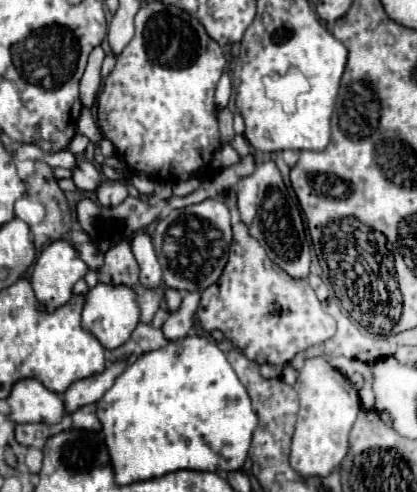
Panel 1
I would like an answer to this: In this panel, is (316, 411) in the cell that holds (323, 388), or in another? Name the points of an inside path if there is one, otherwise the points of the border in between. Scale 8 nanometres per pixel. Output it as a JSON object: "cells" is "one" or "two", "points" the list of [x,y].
{"cells":"one","points":[[319,400]]}

